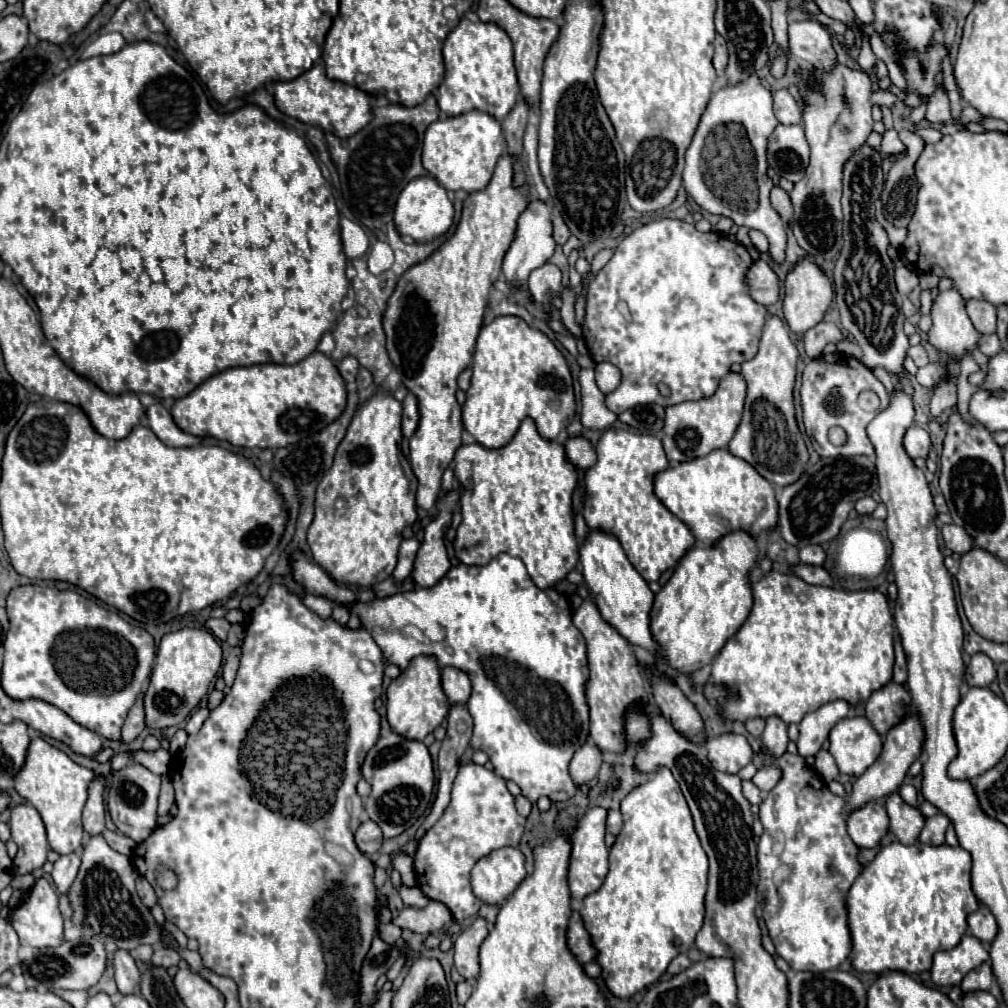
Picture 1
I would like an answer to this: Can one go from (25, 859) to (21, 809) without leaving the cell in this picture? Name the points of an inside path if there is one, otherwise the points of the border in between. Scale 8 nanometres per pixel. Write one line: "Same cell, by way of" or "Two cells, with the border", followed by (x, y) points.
Same cell, by way of (28, 857)

